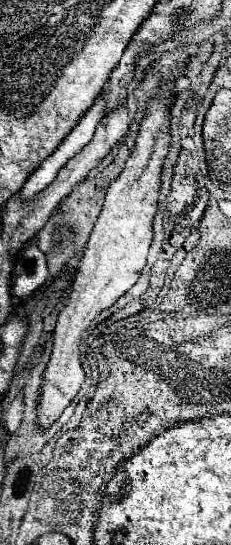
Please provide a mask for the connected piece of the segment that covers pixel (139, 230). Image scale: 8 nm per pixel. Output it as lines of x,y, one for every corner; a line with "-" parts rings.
163,91
149,103
147,115
141,121
135,151
127,159
123,173
107,189
101,215
91,231
83,259
79,261
77,275
69,293
69,303
59,313
53,353
41,387
41,405
37,419
41,427
49,427
61,415
61,411
71,403
85,379
83,367
79,363
79,339
83,331
101,311
109,309
125,291
129,291
137,283
139,271
147,261
147,251
153,239
151,221
157,211
161,167
169,149
171,101
167,97
169,93

